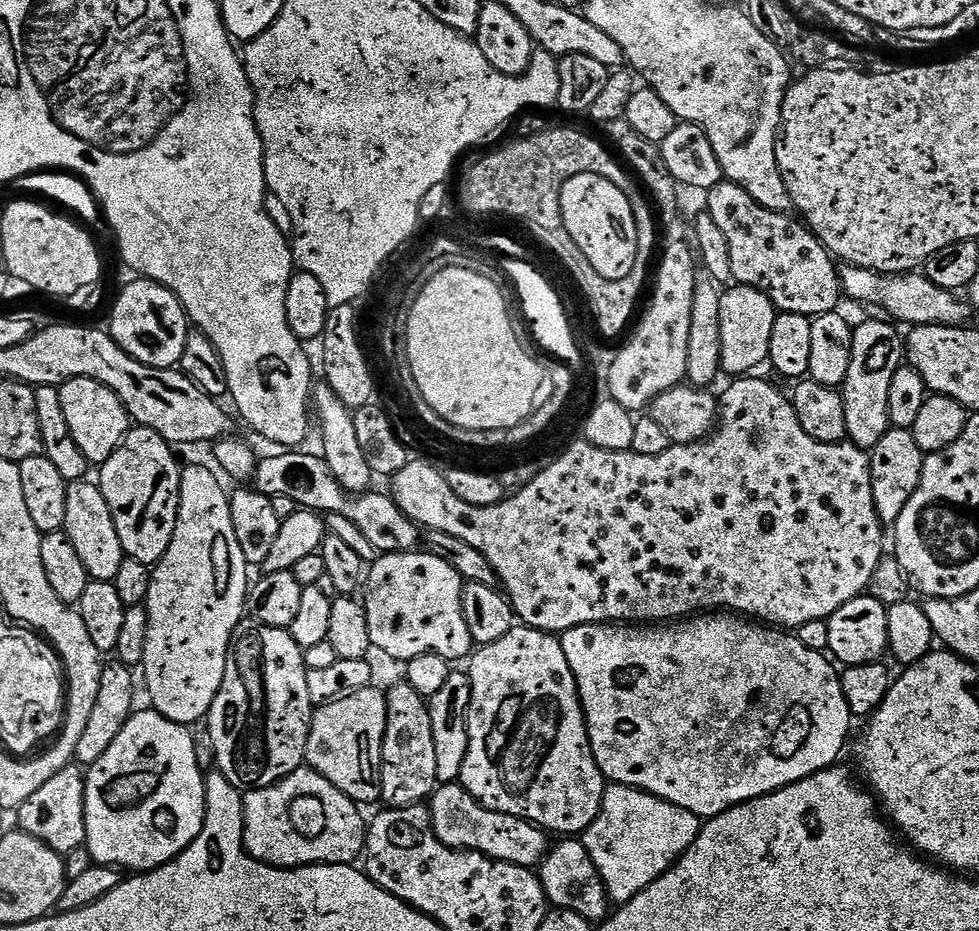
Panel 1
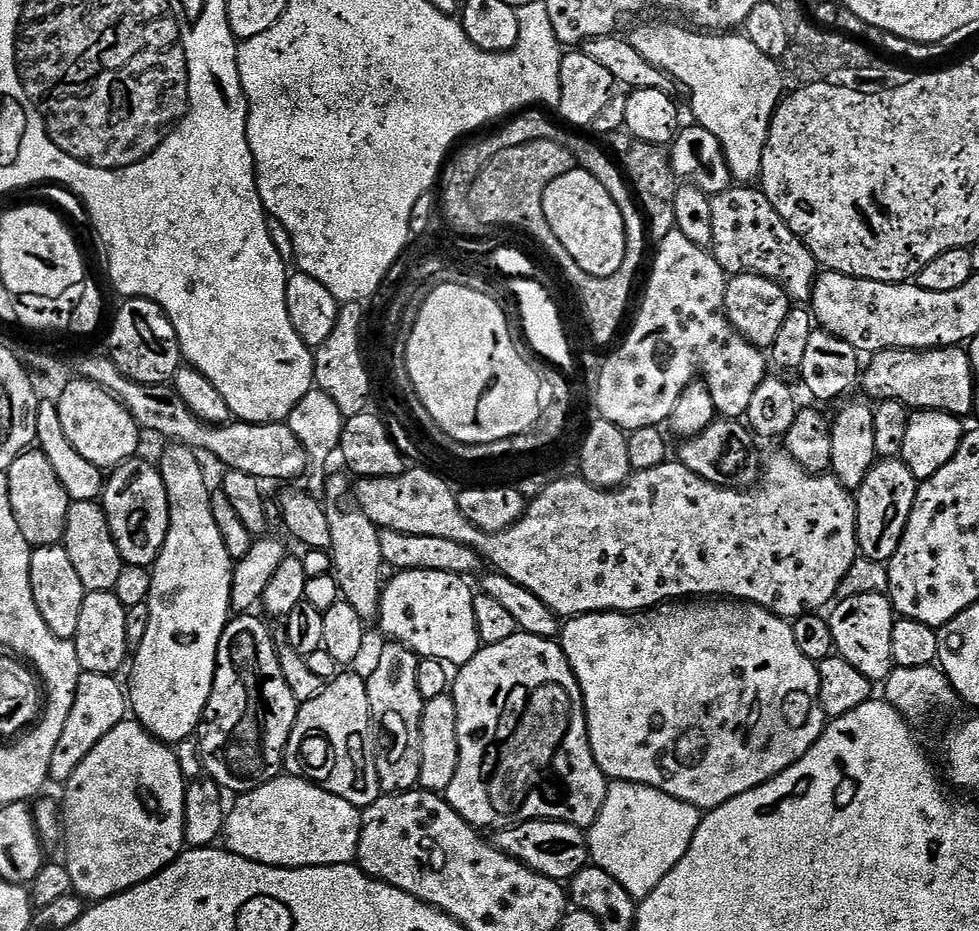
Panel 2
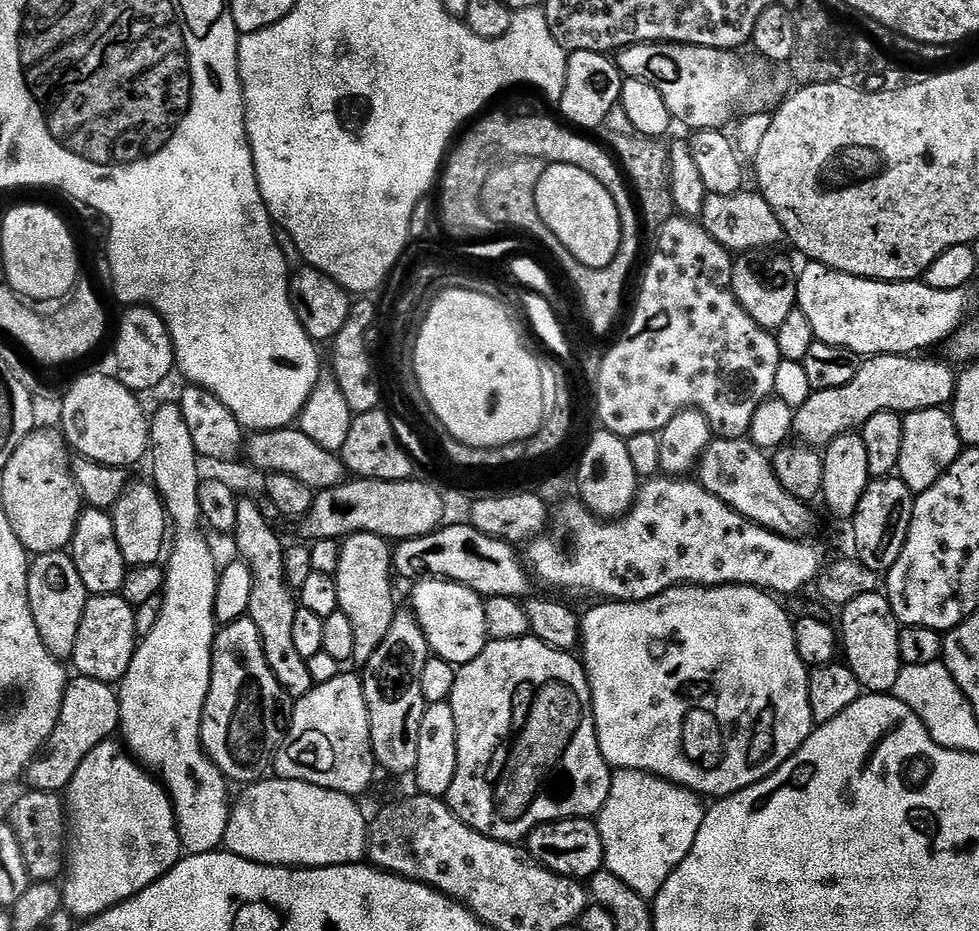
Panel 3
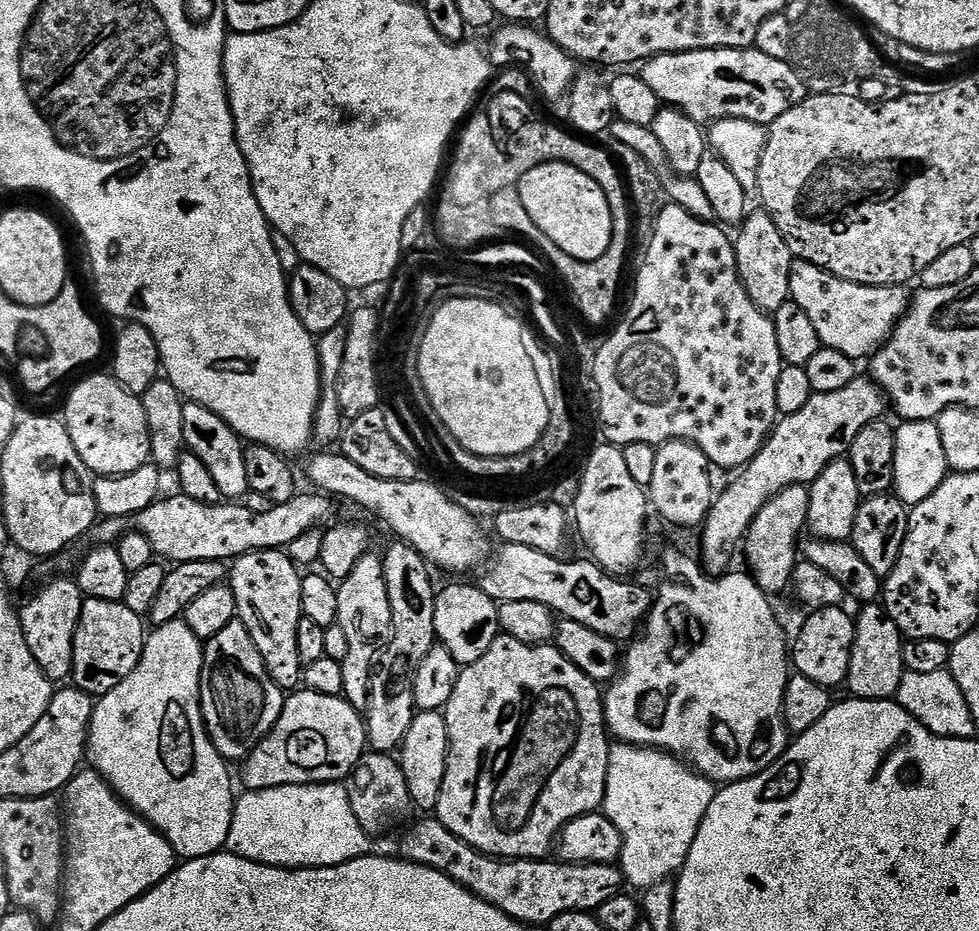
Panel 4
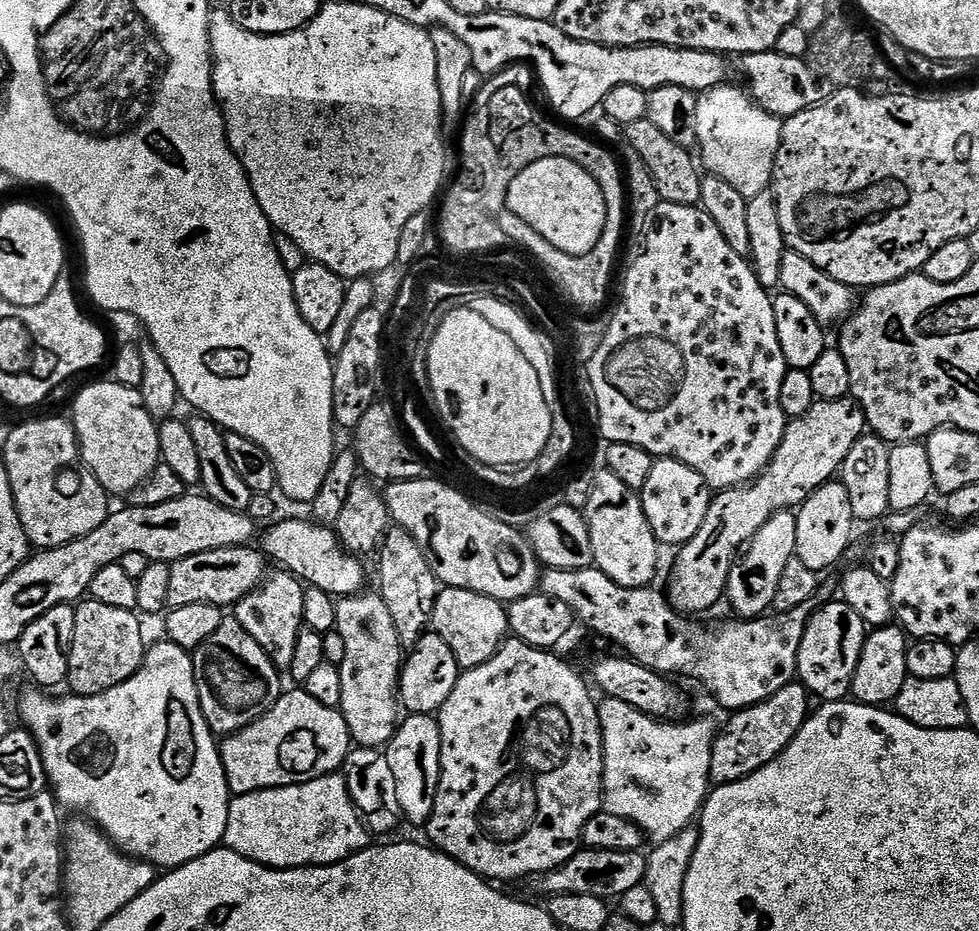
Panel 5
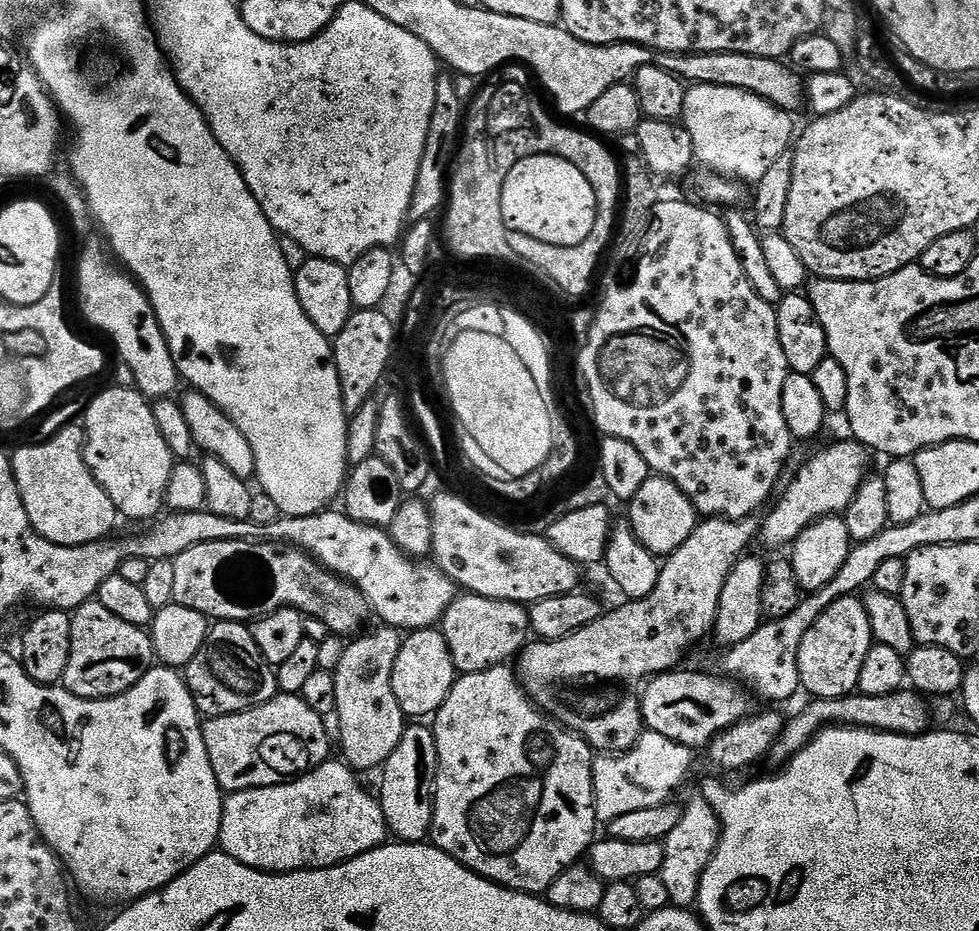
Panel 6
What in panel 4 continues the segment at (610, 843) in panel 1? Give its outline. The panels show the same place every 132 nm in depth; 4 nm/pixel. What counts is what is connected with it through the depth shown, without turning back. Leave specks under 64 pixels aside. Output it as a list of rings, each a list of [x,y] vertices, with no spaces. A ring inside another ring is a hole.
[[[619,742],[609,747],[602,811],[610,818],[610,822],[614,822],[614,826],[618,826],[618,834],[622,834],[618,867],[629,885],[645,890],[679,873],[690,854],[690,846],[694,846],[702,818],[708,816],[710,802],[716,800],[717,791],[717,785],[713,781],[701,776],[683,760],[668,752],[661,752],[659,748],[643,748],[640,744]]]

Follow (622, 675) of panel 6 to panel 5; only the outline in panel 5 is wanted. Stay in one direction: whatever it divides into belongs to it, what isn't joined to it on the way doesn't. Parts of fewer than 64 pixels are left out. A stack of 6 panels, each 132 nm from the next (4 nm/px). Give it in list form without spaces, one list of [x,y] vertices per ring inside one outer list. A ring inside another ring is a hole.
[[[851,398],[817,400],[806,414],[789,419],[784,425],[782,442],[767,468],[751,484],[717,491],[708,507],[706,522],[702,522],[702,530],[679,549],[680,557],[672,564],[672,577],[666,587],[672,607],[681,614],[700,614],[696,612],[714,607],[719,600],[721,603],[738,550],[774,514],[799,509],[814,490],[829,483],[841,471],[847,454],[865,432],[864,411]]]

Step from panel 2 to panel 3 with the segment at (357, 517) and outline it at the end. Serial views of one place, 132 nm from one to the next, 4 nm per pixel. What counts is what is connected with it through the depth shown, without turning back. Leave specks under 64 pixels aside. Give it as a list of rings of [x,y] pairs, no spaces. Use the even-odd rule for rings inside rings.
[[[359,532],[347,537],[340,545],[340,561],[336,571],[338,602],[340,611],[350,618],[350,627],[354,629],[354,654],[352,660],[367,665],[368,659],[382,646],[382,638],[390,634],[390,626],[398,611],[396,596],[392,593],[394,581],[393,549],[389,541],[381,536]]]

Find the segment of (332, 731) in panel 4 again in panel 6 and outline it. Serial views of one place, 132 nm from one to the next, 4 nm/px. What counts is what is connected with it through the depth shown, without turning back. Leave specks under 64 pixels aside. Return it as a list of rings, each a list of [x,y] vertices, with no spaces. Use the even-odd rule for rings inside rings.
[[[278,694],[270,702],[266,702],[257,708],[229,716],[213,716],[205,719],[202,727],[204,729],[204,741],[206,742],[206,754],[210,754],[210,766],[214,766],[214,774],[218,778],[221,789],[225,793],[229,793],[250,790],[251,788],[265,788],[275,784],[286,784],[288,781],[296,779],[297,776],[304,775],[309,769],[317,768],[320,764],[323,764],[330,756],[330,752],[328,752],[328,728],[324,724],[327,724],[325,717],[320,716],[314,710],[310,710],[310,706],[306,706],[306,702],[299,694]]]

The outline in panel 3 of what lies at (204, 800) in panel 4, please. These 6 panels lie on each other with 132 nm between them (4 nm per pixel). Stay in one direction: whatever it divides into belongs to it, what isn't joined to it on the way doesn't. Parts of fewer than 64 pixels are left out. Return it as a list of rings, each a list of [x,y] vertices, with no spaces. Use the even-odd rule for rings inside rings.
[[[184,532],[176,540],[176,549],[167,557],[166,571],[164,573],[164,591],[160,602],[160,617],[154,626],[154,630],[150,630],[150,634],[146,634],[137,643],[136,653],[130,662],[130,666],[126,670],[124,679],[119,681],[118,695],[120,701],[120,723],[118,727],[119,735],[124,735],[122,744],[125,749],[145,769],[151,770],[158,774],[164,788],[168,791],[168,795],[172,798],[172,808],[176,811],[176,829],[180,831],[180,843],[185,853],[197,856],[198,854],[206,854],[207,852],[217,851],[223,845],[224,835],[226,834],[226,826],[228,825],[228,814],[230,811],[230,796],[228,800],[229,781],[226,779],[219,766],[210,759],[207,752],[204,751],[204,743],[200,741],[200,719],[202,718],[202,710],[206,702],[206,694],[210,690],[210,678],[212,677],[212,643],[216,640],[218,625],[214,612],[214,594],[216,593],[216,581],[218,579],[218,564],[216,568],[216,560],[212,557],[212,552],[208,549],[208,544],[204,541],[203,536],[198,532]]]

